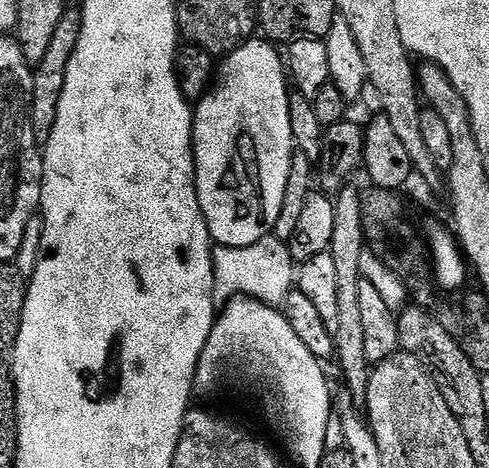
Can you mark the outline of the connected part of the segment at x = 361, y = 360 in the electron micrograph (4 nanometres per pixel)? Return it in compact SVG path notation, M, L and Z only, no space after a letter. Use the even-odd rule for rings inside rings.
M345 187L335 194L336 210L334 211L334 239L330 250L334 259L334 272L338 275L338 331L336 339L335 364L340 364L340 373L344 376L344 385L348 388L347 396L353 402L364 403L368 400L368 379L370 366L366 359L364 328L360 317L358 303L358 283L362 280L360 264L366 252L364 228L362 227L361 190Z

